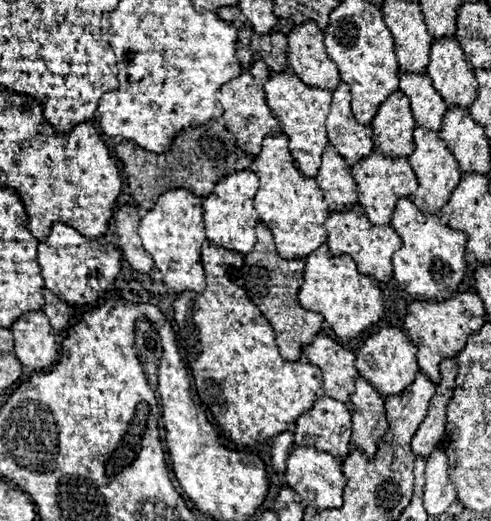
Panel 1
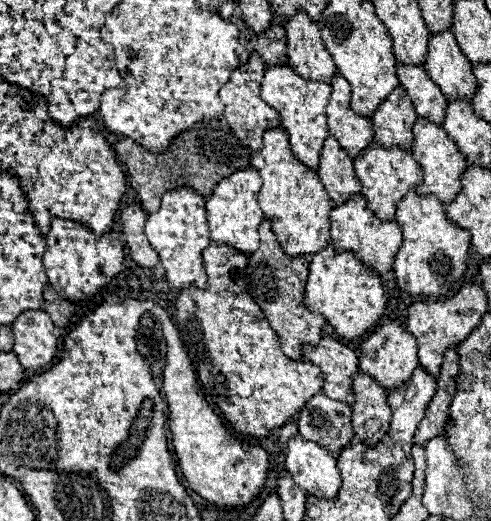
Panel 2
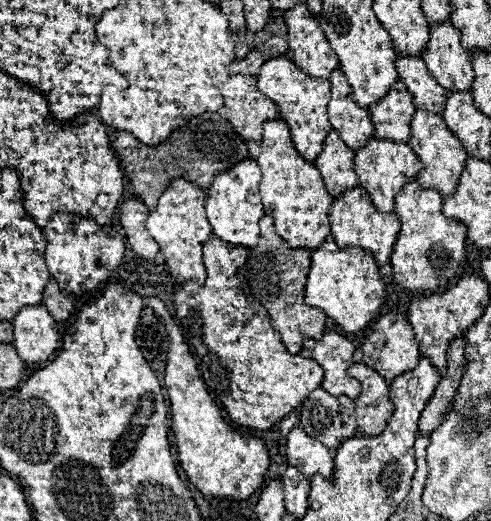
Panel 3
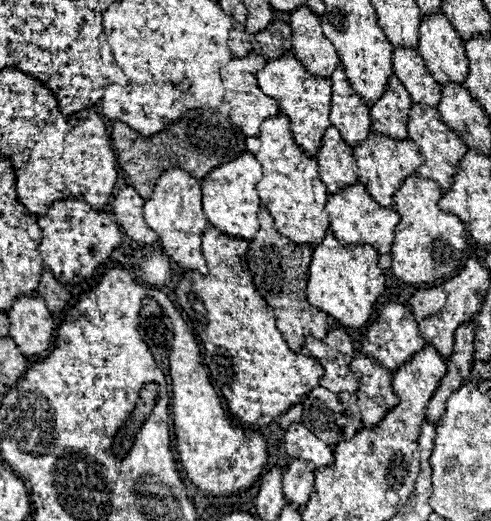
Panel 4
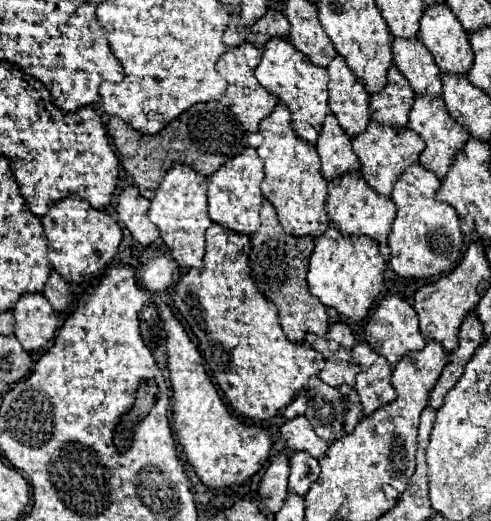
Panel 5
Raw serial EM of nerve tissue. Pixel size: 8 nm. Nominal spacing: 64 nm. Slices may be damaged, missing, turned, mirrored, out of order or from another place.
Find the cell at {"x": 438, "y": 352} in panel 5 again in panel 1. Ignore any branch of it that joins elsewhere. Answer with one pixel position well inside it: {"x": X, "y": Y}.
{"x": 376, "y": 493}

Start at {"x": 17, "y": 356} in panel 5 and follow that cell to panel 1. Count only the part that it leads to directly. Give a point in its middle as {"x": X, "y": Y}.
{"x": 9, "y": 370}

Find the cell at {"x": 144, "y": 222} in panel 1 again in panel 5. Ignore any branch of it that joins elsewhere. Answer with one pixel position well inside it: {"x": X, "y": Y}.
{"x": 180, "y": 210}

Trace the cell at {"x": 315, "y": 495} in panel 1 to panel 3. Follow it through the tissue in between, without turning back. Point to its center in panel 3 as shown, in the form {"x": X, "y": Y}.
{"x": 308, "y": 454}

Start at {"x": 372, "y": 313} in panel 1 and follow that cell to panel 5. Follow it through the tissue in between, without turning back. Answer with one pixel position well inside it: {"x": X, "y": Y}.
{"x": 347, "y": 273}

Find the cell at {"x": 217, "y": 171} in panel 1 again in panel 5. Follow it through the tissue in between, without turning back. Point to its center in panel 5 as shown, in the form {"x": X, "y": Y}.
{"x": 206, "y": 137}

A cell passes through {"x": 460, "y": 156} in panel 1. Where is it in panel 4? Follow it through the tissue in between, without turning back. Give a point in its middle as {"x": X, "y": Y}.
{"x": 459, "y": 109}

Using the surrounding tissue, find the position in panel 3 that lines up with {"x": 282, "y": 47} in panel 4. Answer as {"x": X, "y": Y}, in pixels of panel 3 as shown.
{"x": 278, "y": 41}

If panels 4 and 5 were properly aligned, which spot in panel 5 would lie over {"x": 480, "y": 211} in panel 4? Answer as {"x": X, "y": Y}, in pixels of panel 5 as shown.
{"x": 479, "y": 209}

